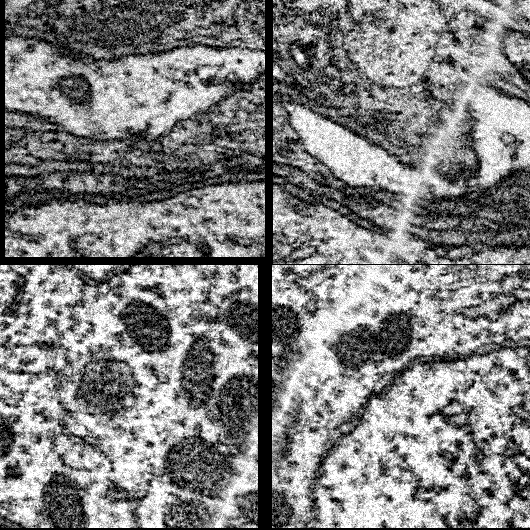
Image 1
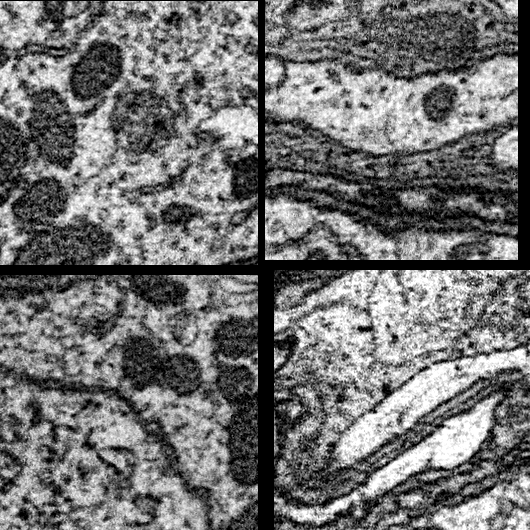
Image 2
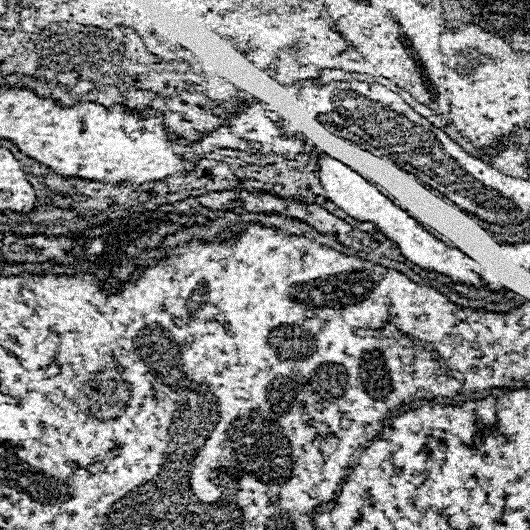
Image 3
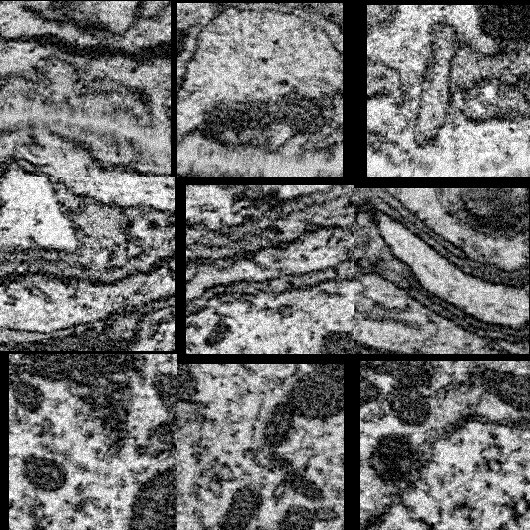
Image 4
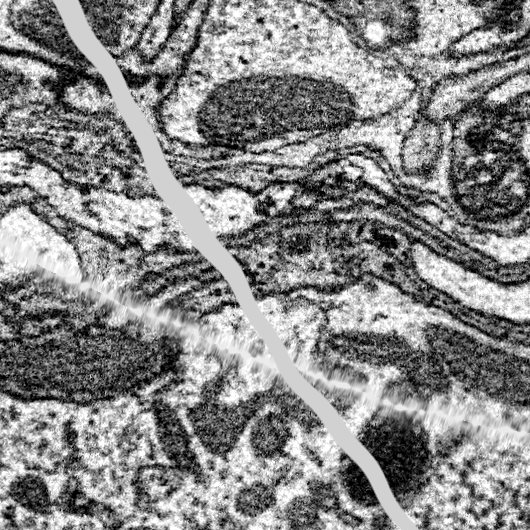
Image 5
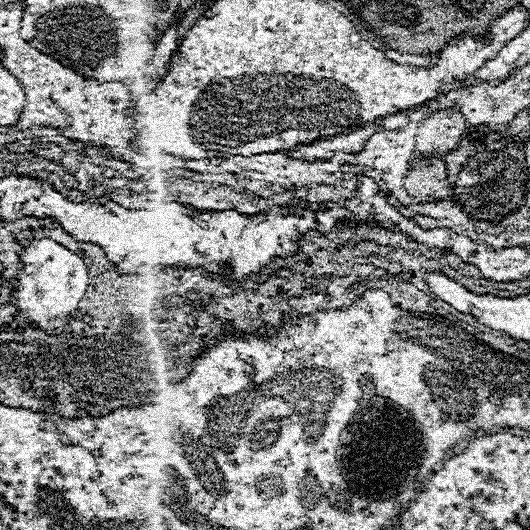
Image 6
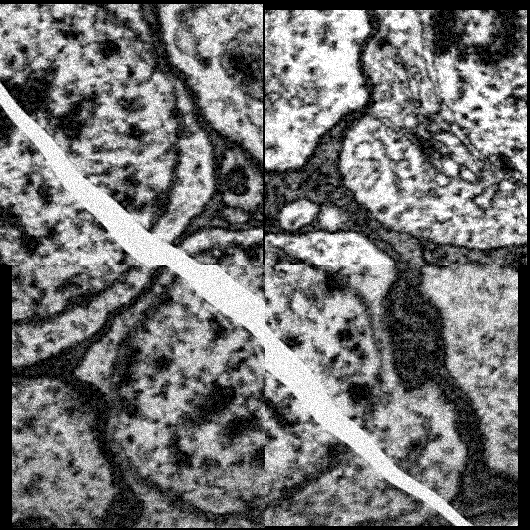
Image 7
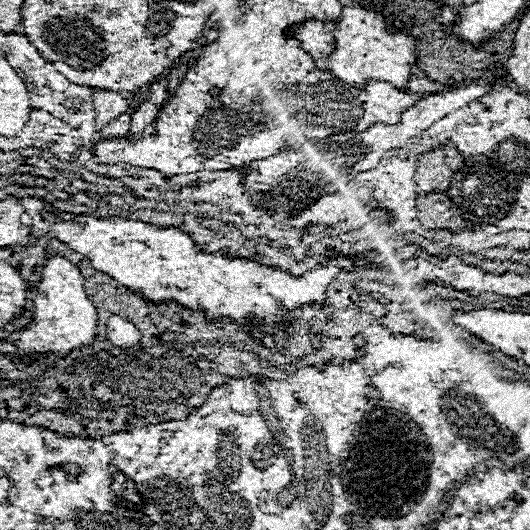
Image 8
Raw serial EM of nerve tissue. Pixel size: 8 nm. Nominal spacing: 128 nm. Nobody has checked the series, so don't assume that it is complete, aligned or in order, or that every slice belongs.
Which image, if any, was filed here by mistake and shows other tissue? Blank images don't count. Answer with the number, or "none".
7

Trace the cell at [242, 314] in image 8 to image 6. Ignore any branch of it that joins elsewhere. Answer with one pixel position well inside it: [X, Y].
[164, 233]

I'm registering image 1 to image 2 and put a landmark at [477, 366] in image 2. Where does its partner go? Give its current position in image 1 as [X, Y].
[331, 100]

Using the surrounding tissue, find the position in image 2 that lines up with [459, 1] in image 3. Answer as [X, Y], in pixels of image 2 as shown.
[350, 279]

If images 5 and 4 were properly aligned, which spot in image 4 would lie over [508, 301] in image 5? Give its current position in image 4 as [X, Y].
[510, 318]

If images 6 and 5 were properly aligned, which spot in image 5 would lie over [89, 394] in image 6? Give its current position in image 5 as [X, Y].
[85, 395]

